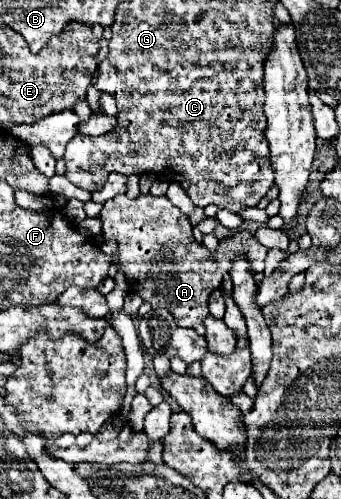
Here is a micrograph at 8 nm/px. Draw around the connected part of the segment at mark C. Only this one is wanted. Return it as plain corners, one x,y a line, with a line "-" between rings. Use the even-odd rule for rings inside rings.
238,38
238,56
222,56
218,52
208,52
208,54
202,54
198,52
196,56
186,56
186,66
180,68
180,70
186,70
186,76
182,82
176,82
176,86
118,86
118,80
112,82
112,72
106,72
106,78
102,76
100,72
100,84
98,88
102,92
108,92
108,94
130,94
132,98
116,98
116,104
118,104
118,126
106,134
106,136
96,136
96,138
82,138
82,136
76,136
68,146
66,146
66,154
64,154
64,162
66,162
66,178
78,186
78,188
84,188
88,192
94,192
94,190
100,190
106,176
110,172
120,172
120,174
144,174
144,172
154,172
158,176
166,176
168,182
178,182
186,192
188,196
192,198
192,202
196,206
208,206
208,204
216,204
218,208
226,208
234,214
238,214
242,208
248,208
248,206
256,206
260,202
260,198
268,192
268,188
274,184
274,174
272,174
272,166
270,166
270,154
268,154
268,142
264,138
264,112
262,112
262,106
264,106
264,88
262,88
262,62
250,62
250,50
246,50
244,58
242,58
242,50
240,50
240,38

